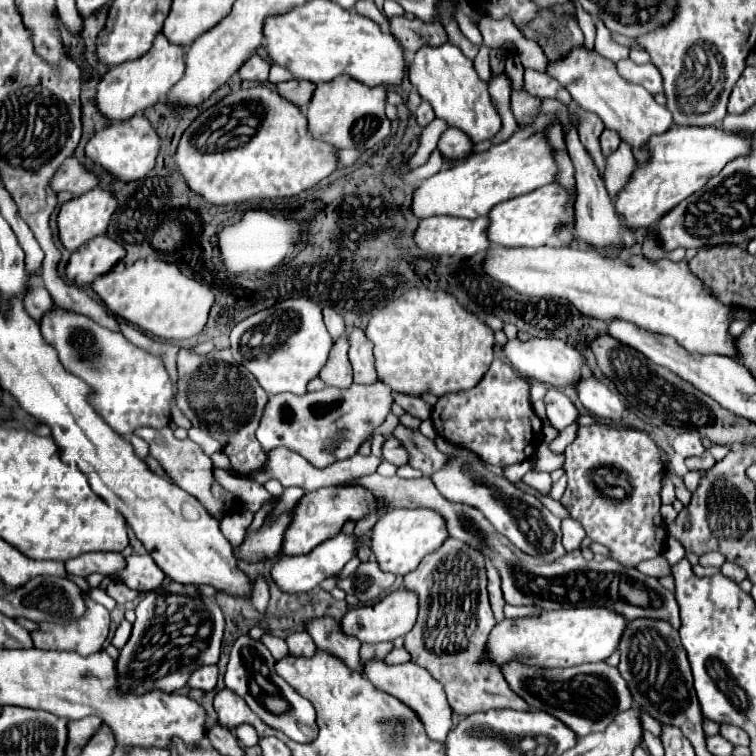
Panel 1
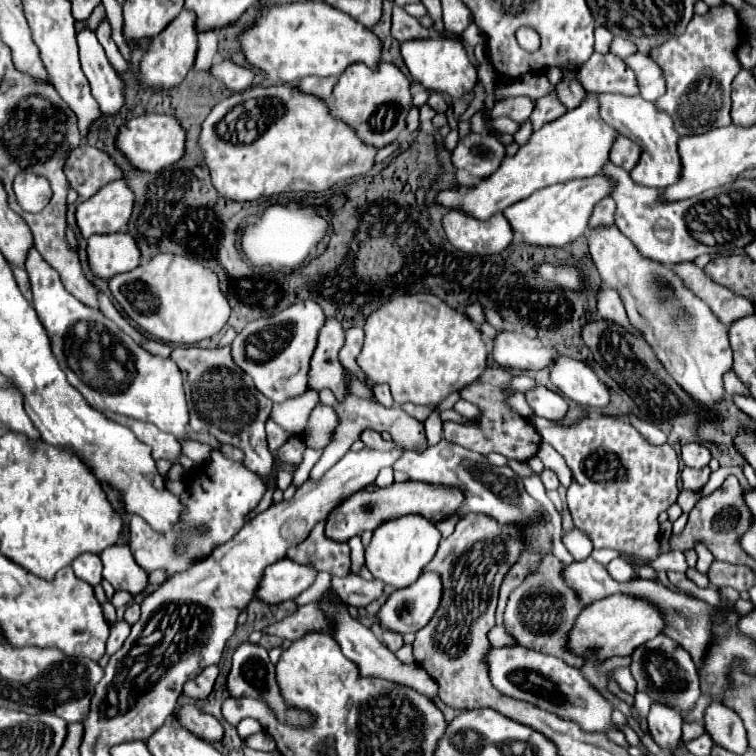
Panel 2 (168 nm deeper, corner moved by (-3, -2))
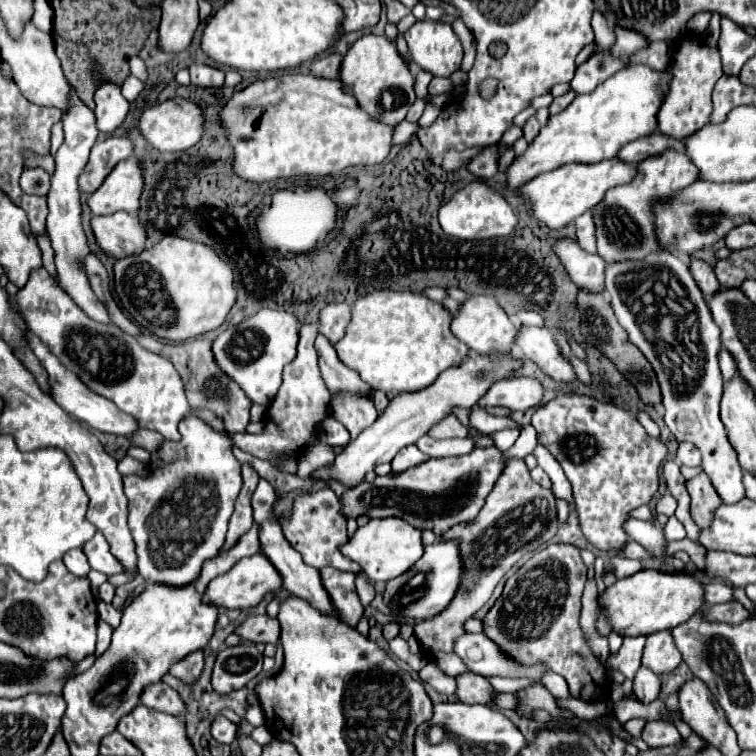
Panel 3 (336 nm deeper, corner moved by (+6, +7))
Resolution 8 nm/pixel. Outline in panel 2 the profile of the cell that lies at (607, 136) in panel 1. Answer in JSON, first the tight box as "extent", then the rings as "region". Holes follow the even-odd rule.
{"extent":[610,135,640,171],"region":[[[618,135],[610,149],[610,161],[618,167],[624,167],[626,171],[632,171],[632,167],[638,163],[638,155],[640,147],[624,135]]]}

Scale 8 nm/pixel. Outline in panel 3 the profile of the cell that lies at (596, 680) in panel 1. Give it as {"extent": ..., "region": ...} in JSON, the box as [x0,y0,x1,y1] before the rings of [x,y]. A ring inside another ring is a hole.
{"extent":[453,634,547,680],"region":[[[463,634],[455,640],[453,644],[453,652],[475,672],[481,676],[525,676],[525,678],[533,678],[537,680],[547,668],[539,668],[539,666],[531,666],[531,668],[523,668],[517,666],[517,662],[513,662],[511,658],[505,658],[505,654],[501,654],[501,650],[497,650],[497,646],[493,646],[493,642],[489,642],[489,638],[485,638],[485,634]]]}

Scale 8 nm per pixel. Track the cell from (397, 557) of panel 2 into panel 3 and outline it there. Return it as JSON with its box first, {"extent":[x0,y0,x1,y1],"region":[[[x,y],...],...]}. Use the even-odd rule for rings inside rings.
{"extent":[341,518,421,582],"region":[[[371,518],[365,526],[359,526],[357,532],[341,546],[341,554],[361,566],[373,582],[389,582],[409,570],[421,558],[421,530],[409,526],[409,522],[401,518]]]}

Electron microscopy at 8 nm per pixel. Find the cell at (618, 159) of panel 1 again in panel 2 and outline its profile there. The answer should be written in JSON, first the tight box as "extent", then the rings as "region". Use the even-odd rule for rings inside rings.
{"extent":[590,197,614,227],"region":[[[606,197],[594,207],[592,217],[590,217],[590,227],[610,225],[610,223],[614,223],[614,200]]]}

